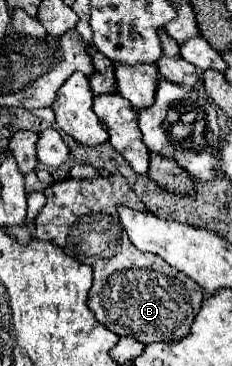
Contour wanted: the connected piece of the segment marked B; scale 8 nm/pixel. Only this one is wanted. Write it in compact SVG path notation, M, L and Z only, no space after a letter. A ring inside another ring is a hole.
M111 174L107 178L95 178L95 180L67 178L61 182L53 182L43 192L47 196L47 204L35 218L35 236L59 244L65 250L65 254L93 268L93 288L89 290L89 308L95 314L97 322L101 322L117 336L133 336L141 344L177 342L185 338L203 302L201 288L185 274L173 270L159 256L141 252L129 242L127 234L121 230L117 206L129 206L137 210L147 210L147 208L137 198L137 194L129 188L127 180L119 174Z

